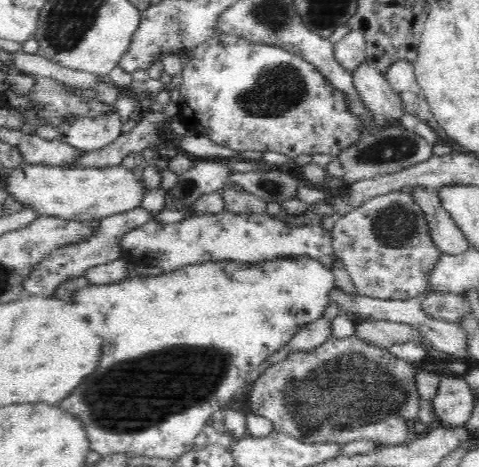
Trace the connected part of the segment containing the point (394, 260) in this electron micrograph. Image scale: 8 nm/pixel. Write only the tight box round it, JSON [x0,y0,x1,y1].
[331,191,439,300]

